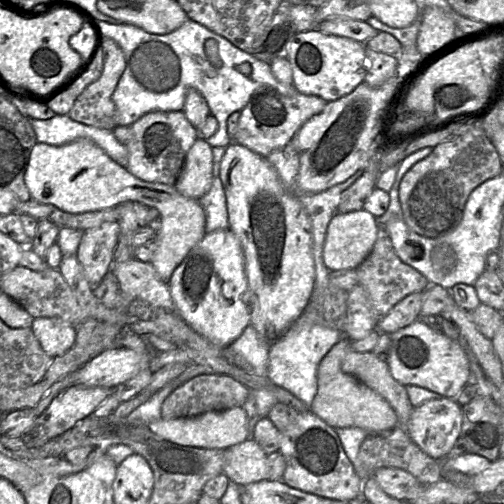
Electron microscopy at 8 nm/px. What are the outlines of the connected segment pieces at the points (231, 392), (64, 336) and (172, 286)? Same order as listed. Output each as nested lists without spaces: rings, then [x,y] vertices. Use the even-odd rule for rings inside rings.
[[[201,374],[177,387],[163,402],[161,419],[170,420],[194,417],[209,411],[221,411],[243,406],[250,394],[250,389],[226,374]]]
[[[40,317],[33,319],[31,330],[44,352],[55,358],[73,347],[77,326],[58,317]]]
[[[230,228],[206,233],[174,270],[168,286],[176,313],[213,344],[229,346],[250,325],[244,255]]]

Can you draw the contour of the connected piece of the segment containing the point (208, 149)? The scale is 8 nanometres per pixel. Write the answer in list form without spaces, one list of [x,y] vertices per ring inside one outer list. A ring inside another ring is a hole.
[[[197,138],[186,154],[174,187],[183,196],[199,200],[208,192],[212,181],[212,147],[206,140]]]

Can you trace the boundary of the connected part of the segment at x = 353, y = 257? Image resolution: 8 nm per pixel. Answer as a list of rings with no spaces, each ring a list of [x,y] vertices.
[[[361,209],[348,213],[335,213],[331,218],[323,245],[323,261],[330,270],[356,269],[370,254],[377,239],[376,217]]]

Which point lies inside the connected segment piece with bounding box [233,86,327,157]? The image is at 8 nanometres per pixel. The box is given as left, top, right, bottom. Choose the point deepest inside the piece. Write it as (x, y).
(268, 122)

